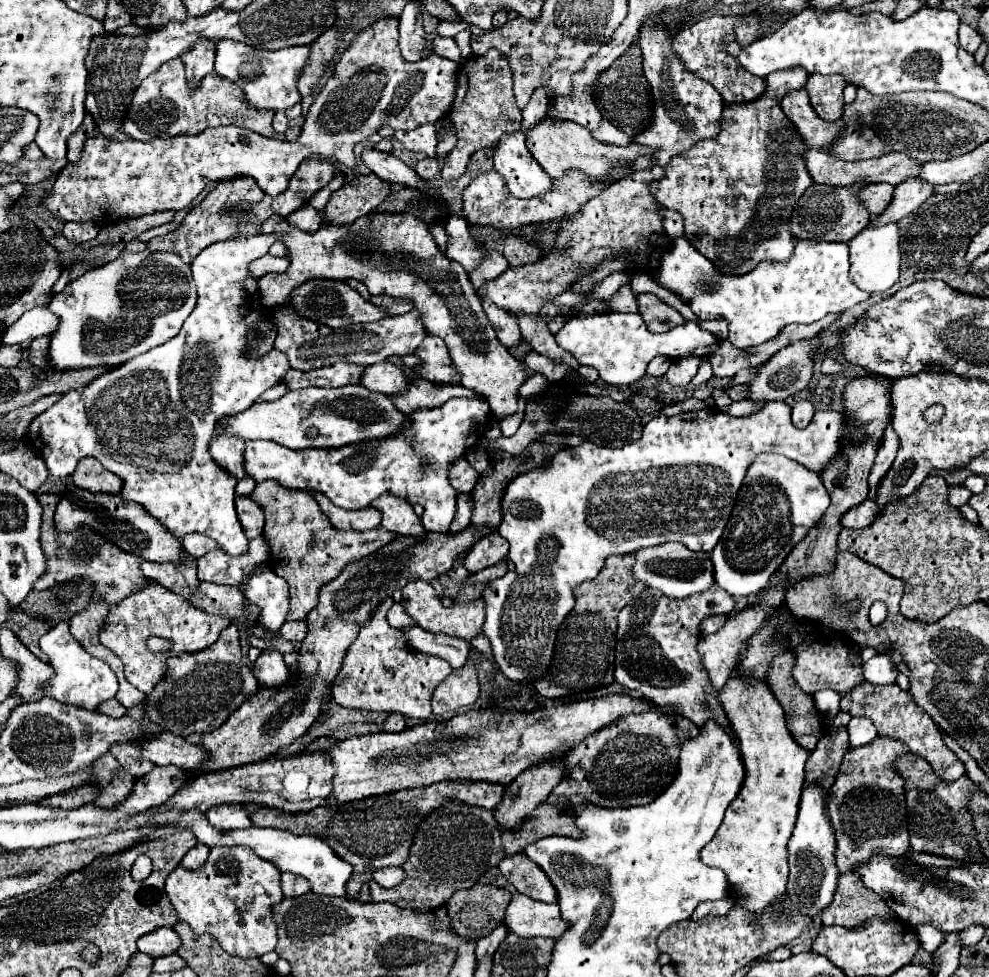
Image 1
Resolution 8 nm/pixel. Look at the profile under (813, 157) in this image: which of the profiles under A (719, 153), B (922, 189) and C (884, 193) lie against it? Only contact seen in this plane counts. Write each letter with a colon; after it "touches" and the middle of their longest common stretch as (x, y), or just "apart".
A: touches (804, 167)
B: touches (904, 180)
C: touches (880, 182)

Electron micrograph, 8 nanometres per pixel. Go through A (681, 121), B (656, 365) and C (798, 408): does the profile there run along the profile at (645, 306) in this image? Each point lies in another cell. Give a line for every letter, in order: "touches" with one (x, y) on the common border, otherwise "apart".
A: apart
B: apart
C: apart

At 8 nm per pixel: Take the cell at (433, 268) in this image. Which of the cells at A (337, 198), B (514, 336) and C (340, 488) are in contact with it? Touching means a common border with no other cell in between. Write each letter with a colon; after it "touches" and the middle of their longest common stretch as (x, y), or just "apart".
A: touches (349, 225)
B: touches (492, 326)
C: touches (489, 407)

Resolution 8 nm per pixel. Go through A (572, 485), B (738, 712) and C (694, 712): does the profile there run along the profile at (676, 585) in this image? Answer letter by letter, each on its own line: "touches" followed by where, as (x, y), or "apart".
A: touches (678, 542)
B: apart
C: touches (679, 598)

